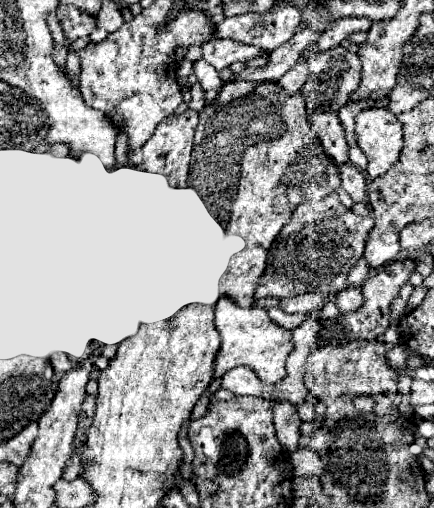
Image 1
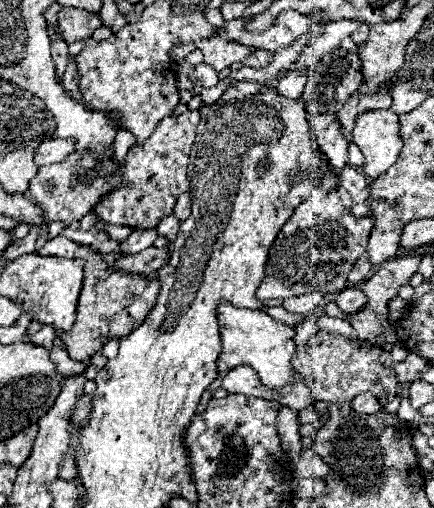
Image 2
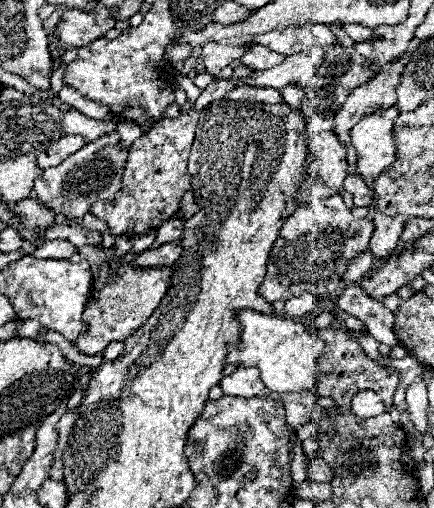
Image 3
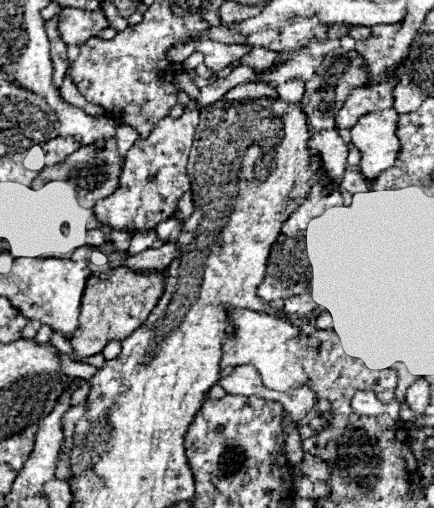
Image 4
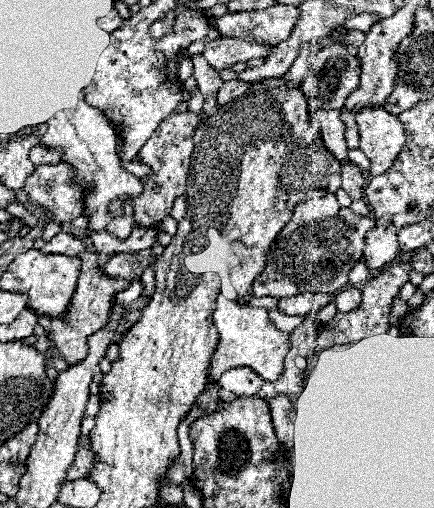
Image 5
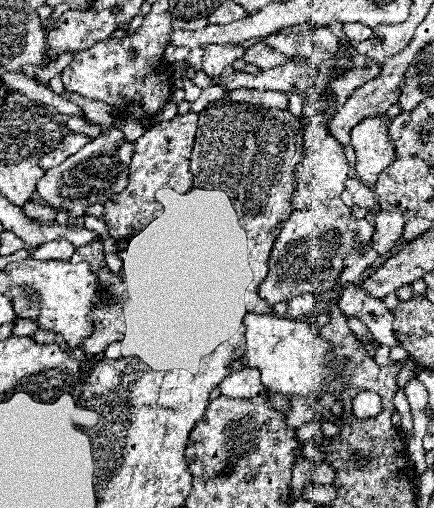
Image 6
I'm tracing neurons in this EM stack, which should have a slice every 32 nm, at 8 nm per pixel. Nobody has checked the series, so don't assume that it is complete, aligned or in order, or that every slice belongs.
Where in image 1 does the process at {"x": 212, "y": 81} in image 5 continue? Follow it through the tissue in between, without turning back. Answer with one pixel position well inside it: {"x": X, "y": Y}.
{"x": 206, "y": 74}

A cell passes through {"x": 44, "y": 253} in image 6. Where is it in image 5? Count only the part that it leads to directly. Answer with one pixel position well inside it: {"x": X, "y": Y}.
{"x": 64, "y": 244}

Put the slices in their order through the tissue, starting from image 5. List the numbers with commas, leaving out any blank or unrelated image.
5, 1, 2, 4, 3, 6

